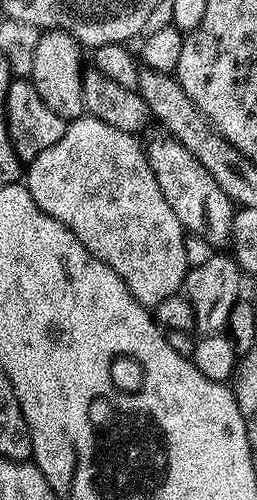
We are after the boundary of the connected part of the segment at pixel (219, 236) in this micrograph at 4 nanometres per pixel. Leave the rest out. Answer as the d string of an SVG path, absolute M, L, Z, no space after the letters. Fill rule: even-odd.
M161 136L145 143L146 159L152 168L152 176L156 176L156 184L160 184L160 192L164 192L164 200L176 212L176 220L180 220L182 229L187 235L199 238L202 242L214 246L210 248L226 248L231 245L230 233L234 219L235 205L224 192L220 192L220 184L212 180L208 168L200 164L175 138Z

